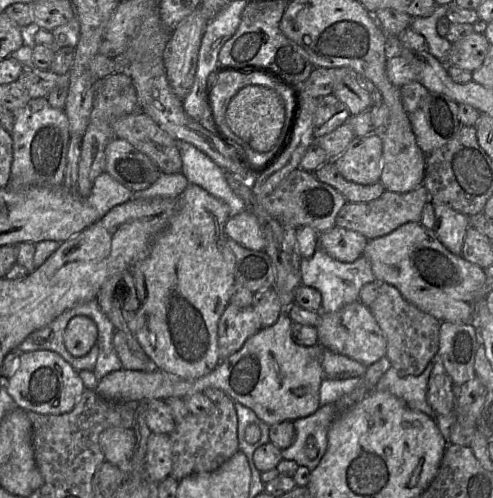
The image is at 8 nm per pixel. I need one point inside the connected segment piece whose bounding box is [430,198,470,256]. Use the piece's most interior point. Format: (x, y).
(450, 226)

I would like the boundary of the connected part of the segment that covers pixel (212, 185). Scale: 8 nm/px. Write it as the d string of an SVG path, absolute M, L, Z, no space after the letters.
M177 141L182 159L182 172L189 184L200 186L229 206L233 217L246 210L246 204L229 186L224 170L206 154L185 141Z

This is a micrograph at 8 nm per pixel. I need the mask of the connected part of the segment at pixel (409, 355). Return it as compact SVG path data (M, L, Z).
M379 283L379 292L376 300L369 307L381 328L386 340L386 356L396 369L402 370L400 376L420 375L426 367L434 360L439 349L439 329L441 321L435 317L419 310L408 302L399 290L388 283Z

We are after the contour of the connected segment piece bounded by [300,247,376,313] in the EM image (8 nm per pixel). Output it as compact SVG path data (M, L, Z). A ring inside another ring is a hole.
M320 247L310 258L300 260L301 284L318 290L322 296L320 313L333 313L359 300L361 288L376 281L369 260L361 256L352 263L343 263L327 254Z

